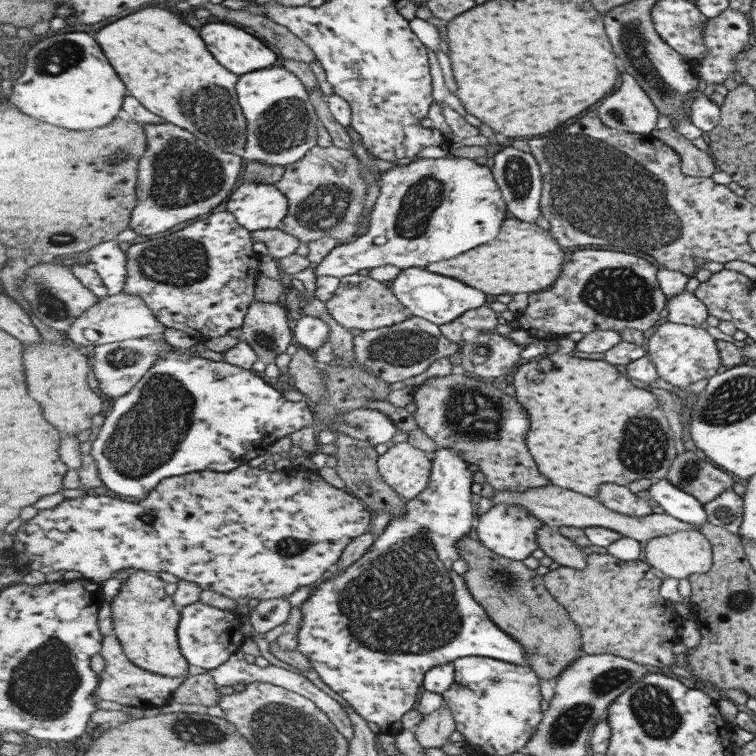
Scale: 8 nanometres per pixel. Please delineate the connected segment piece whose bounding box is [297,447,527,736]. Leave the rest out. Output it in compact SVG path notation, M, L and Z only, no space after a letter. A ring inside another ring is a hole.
M439 447L435 454L435 459L432 460L432 464L431 484L422 494L419 494L419 497L407 502L407 514L393 517L390 524L383 530L383 533L376 538L376 542L370 548L370 552L367 552L367 555L364 555L356 564L350 566L348 570L345 570L341 577L326 581L326 584L317 588L317 591L310 593L309 598L305 600L306 602L301 608L303 618L297 632L300 640L298 650L311 660L313 669L318 673L323 683L340 695L365 720L378 725L391 736L397 736L403 729L401 725L402 717L405 717L410 710L415 708L417 696L419 696L419 692L423 692L426 675L430 669L453 663L458 658L463 657L489 657L516 665L527 665L527 649L525 649L525 646L521 645L521 642L517 641L507 631L504 631L490 618L486 608L471 594L464 576L457 574L453 570L453 564L461 559L457 543L461 542L463 537L471 532L473 520L475 520L475 505L473 505L473 484L475 484L475 478L473 478L473 470L469 470L471 463L463 457L461 451L455 451L453 447Z

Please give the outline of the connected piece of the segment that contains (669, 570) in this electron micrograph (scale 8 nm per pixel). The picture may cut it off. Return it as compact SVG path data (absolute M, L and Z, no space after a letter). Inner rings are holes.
M689 529L649 539L646 546L646 559L646 562L660 575L681 582L683 579L690 579L692 575L703 574L711 570L711 566L714 565L714 547L701 530Z

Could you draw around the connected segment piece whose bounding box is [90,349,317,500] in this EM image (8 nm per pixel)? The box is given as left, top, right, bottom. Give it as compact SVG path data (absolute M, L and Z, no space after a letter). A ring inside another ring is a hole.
M169 349L163 353L163 357L159 357L159 361L155 366L139 381L139 384L129 391L129 394L114 399L109 414L105 417L105 421L97 434L97 438L92 441L91 455L97 461L99 467L99 475L103 479L103 484L108 489L119 494L120 497L136 499L146 499L149 493L166 478L178 477L183 474L193 472L202 472L212 470L215 472L227 472L238 469L241 465L251 462L253 458L259 458L265 454L267 448L277 442L279 438L290 437L293 433L301 430L303 427L311 426L315 422L317 416L312 409L312 404L303 399L301 401L292 402L283 396L283 391L279 392L277 388L269 385L263 377L257 376L253 371L235 366L227 361L215 361L201 356L193 356L193 354L179 354L181 350Z

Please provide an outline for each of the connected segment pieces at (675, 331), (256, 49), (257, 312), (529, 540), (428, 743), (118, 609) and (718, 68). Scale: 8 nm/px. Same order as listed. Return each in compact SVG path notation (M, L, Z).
M668 320L655 330L644 345L648 348L649 357L657 365L659 376L679 388L699 382L703 378L711 379L721 368L717 339L706 326L691 326Z
M226 21L218 22L223 22L223 24L209 24L209 26L203 28L203 38L207 38L207 46L211 46L211 52L215 54L215 58L219 58L219 62L223 62L223 66L227 66L229 70L235 70L234 74L239 74L240 78L245 74L275 67L275 62L282 59L281 56L277 56L277 54L273 52L273 48L269 50L269 48L259 40L259 37L255 38L253 33L249 34L249 32L245 32L245 28L241 30L241 28L237 28L237 24Z
M255 301L246 314L241 328L245 342L267 364L275 362L291 344L291 328L287 324L287 310L277 303Z
M499 503L493 505L493 508L478 518L476 534L479 541L496 554L515 561L522 561L527 560L535 550L541 549L539 539L537 539L537 530L541 530L543 526L546 526L545 521L529 513L529 509L511 503Z
M443 702L439 710L425 716L424 721L416 726L414 733L421 746L431 750L431 748L443 748L443 744L447 744L447 740L455 730L457 723L451 712L451 706Z
M149 571L132 573L119 596L111 603L113 634L118 635L127 657L139 667L155 674L169 677L189 676L190 662L182 653L178 629L182 622L181 609L174 598L167 594L167 583Z
M730 8L718 17L710 18L705 23L703 38L705 38L705 44L707 44L707 53L705 53L703 59L698 59L697 62L692 63L703 86L711 86L711 84L723 85L725 80L733 79L733 74L737 70L735 58L739 56L739 52L743 52L747 48L749 36L752 35L751 29L749 28L749 22L743 16L743 12L731 10Z

